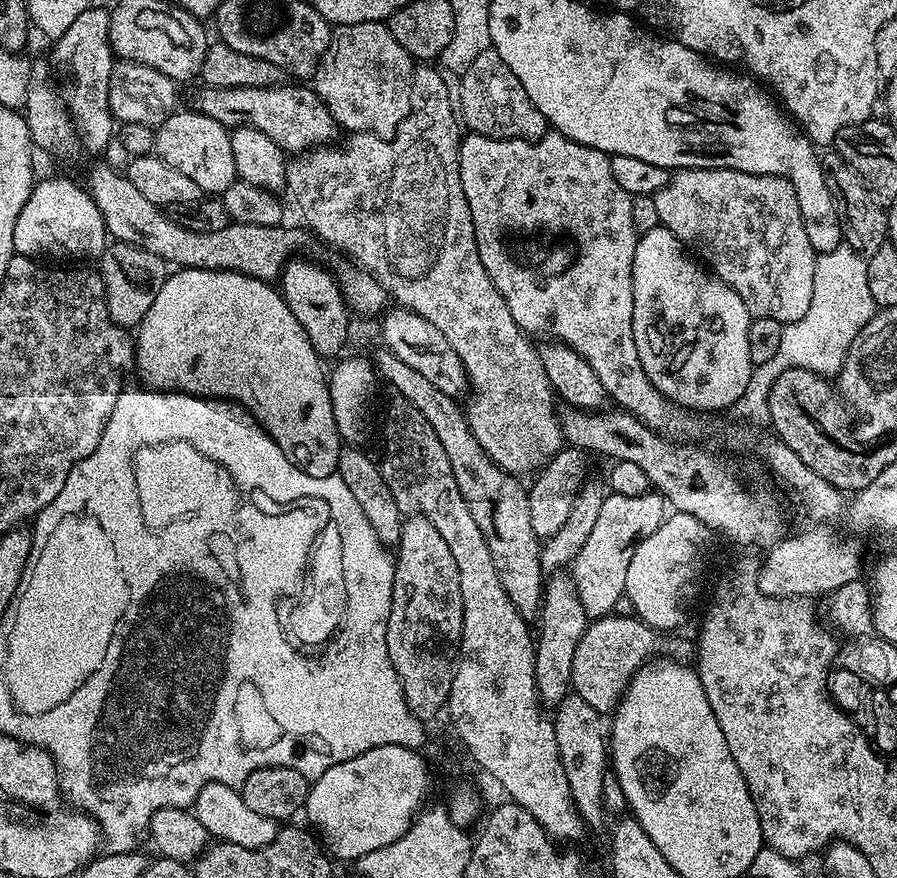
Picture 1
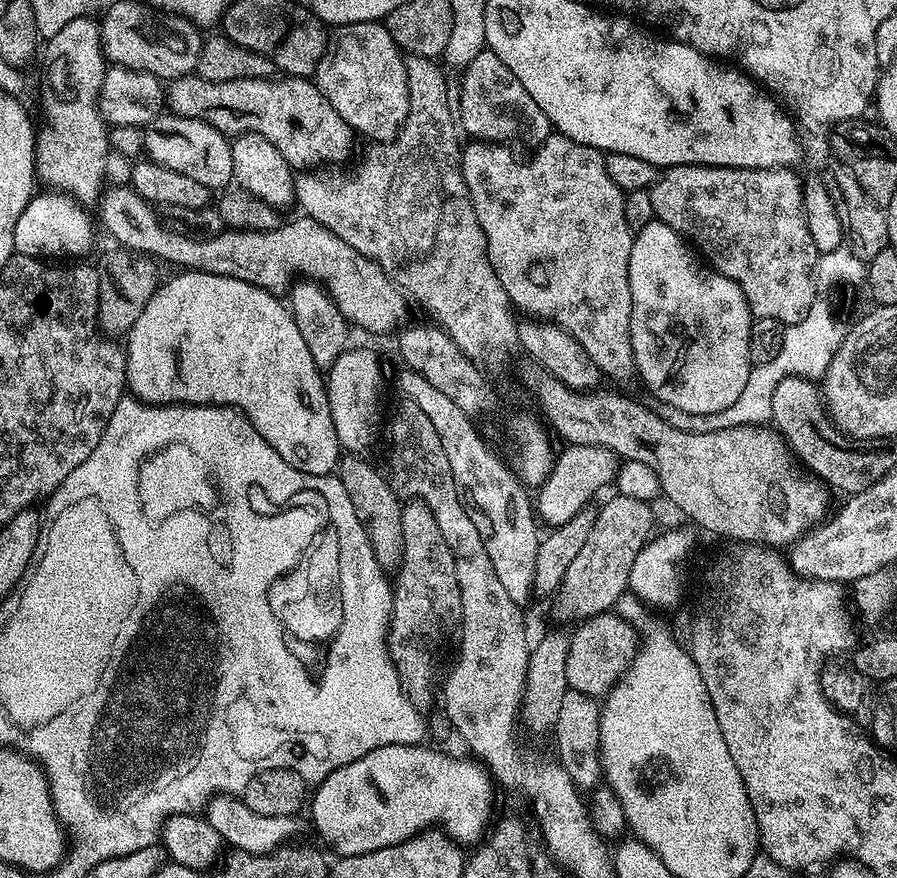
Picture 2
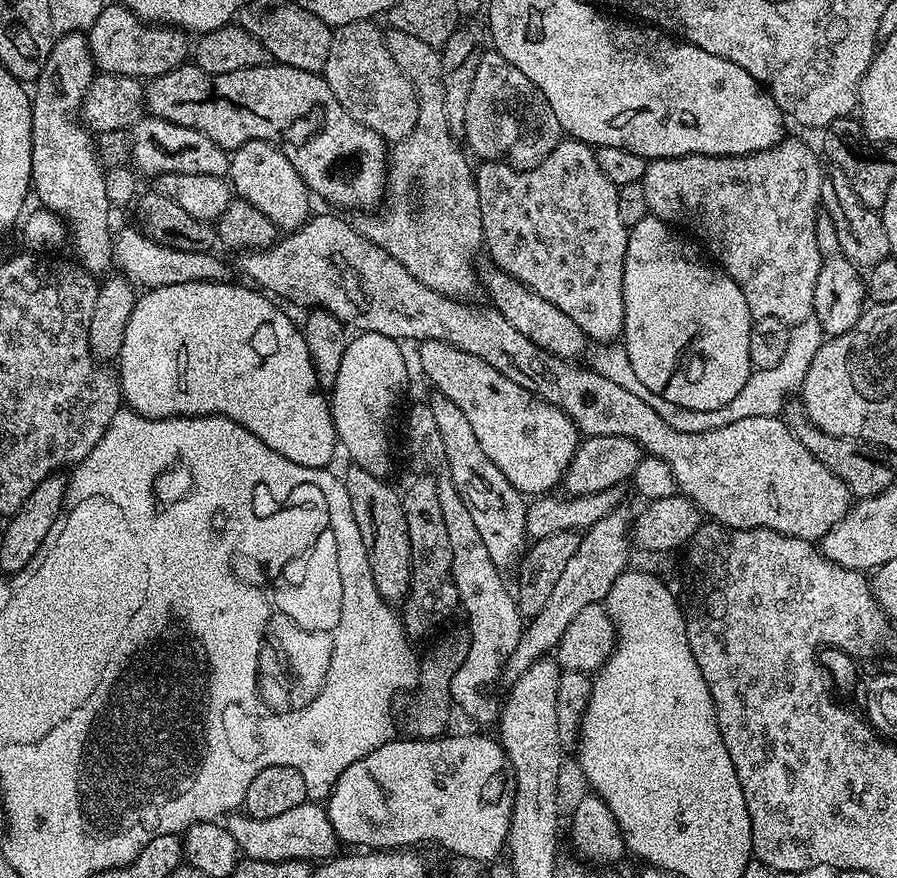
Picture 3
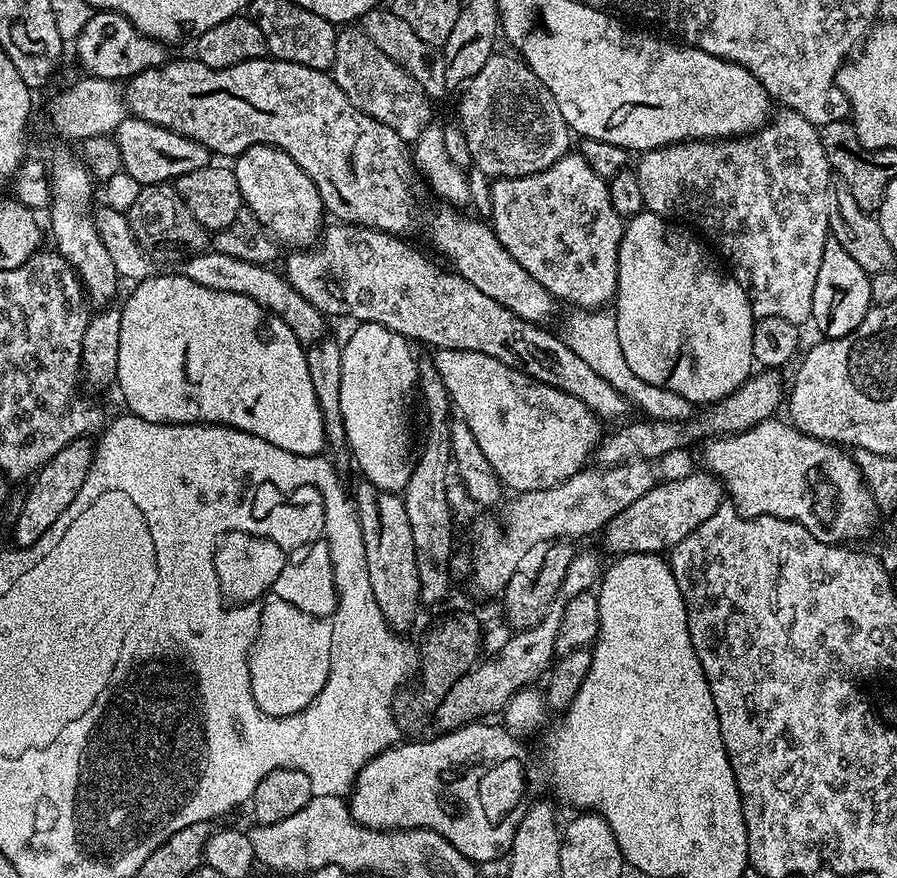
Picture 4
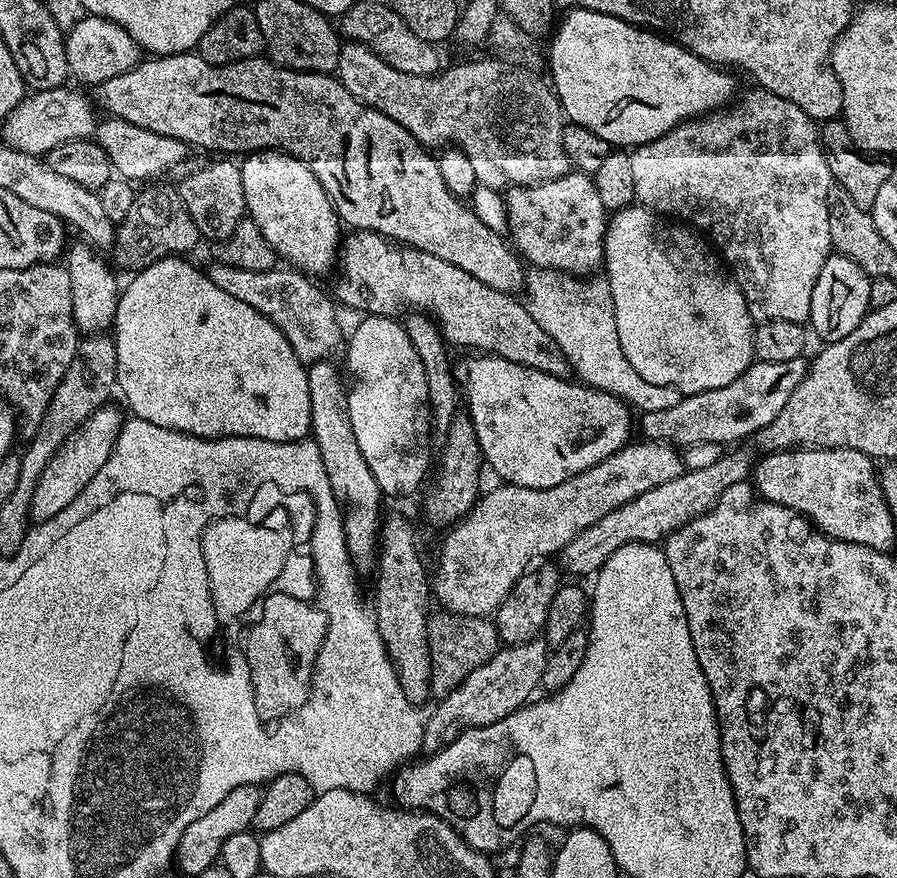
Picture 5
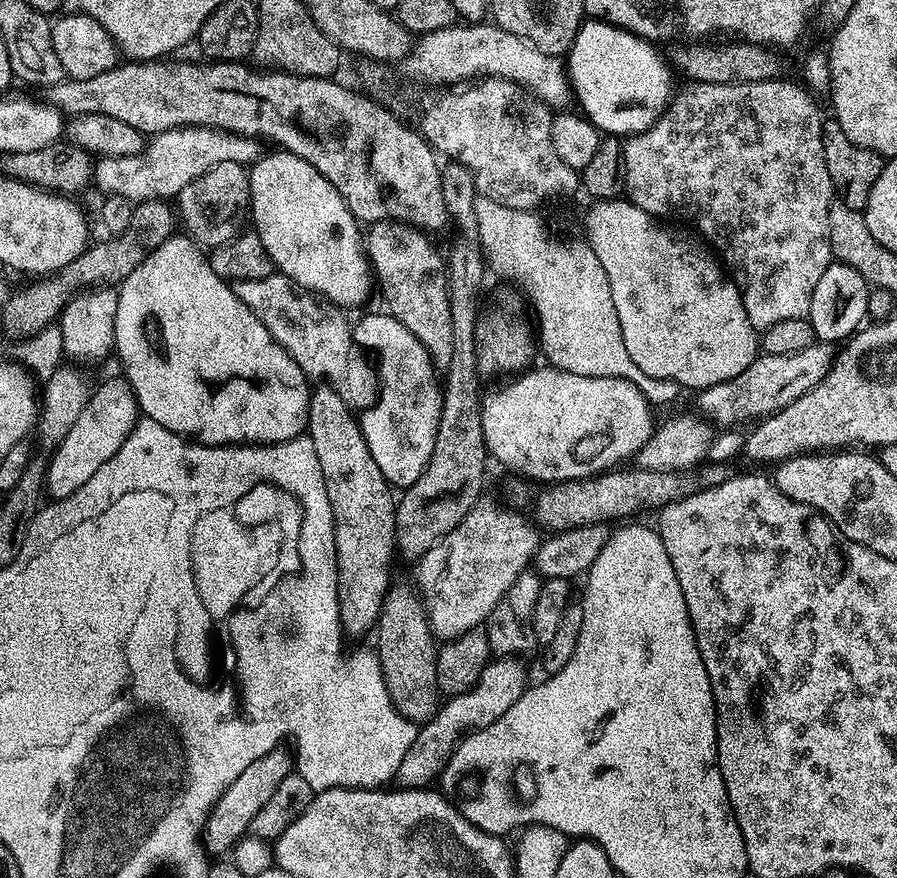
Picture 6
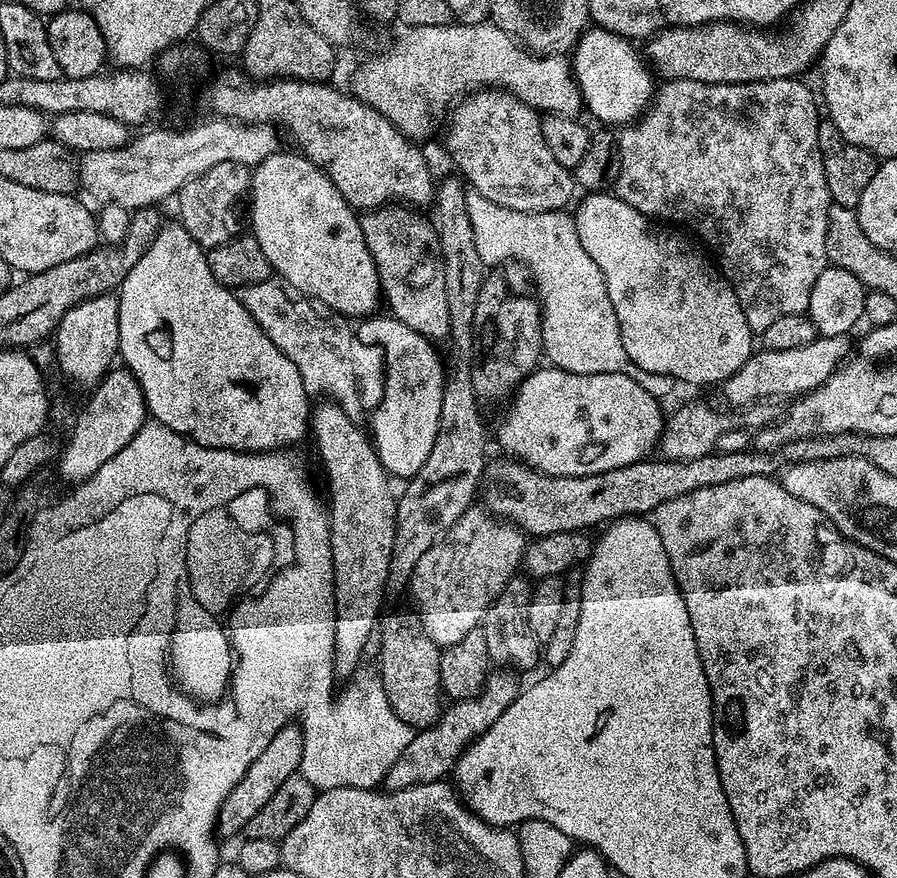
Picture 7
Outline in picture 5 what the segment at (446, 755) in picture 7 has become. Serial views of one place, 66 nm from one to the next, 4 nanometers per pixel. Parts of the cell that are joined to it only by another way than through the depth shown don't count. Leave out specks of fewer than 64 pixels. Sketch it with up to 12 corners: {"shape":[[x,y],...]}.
{"shape":[[540,638],[501,647],[424,722],[423,751],[490,726],[537,695]]}

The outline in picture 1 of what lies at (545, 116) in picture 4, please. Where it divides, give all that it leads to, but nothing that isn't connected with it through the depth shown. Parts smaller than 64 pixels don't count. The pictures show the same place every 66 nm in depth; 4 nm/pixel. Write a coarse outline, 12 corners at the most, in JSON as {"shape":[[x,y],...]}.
{"shape":[[491,47],[459,77],[478,136],[541,140],[548,120]]}

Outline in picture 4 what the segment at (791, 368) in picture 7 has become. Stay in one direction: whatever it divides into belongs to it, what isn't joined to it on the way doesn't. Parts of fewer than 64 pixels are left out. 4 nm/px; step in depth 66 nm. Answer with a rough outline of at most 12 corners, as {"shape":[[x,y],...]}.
{"shape":[[760,370],[690,420],[649,420],[603,437],[597,465],[744,432],[777,415],[786,384]]}

